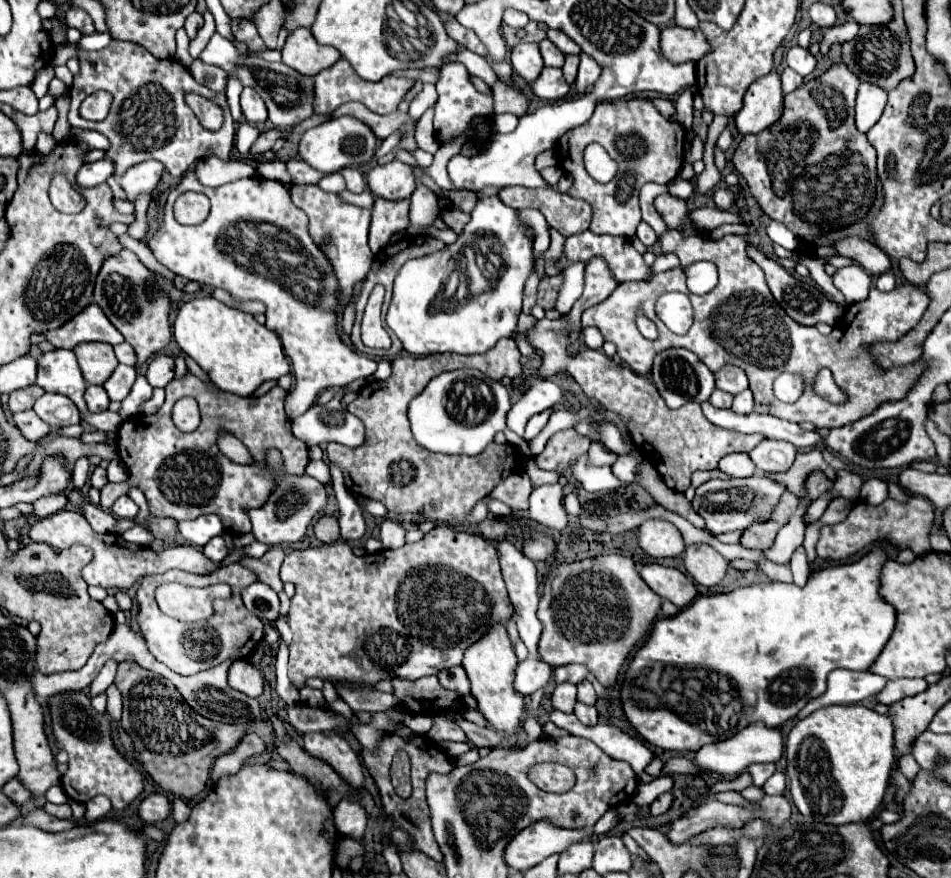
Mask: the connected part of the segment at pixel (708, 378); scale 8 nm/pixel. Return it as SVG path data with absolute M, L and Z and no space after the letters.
M673 347L673 349L665 349L661 351L655 361L653 361L653 383L659 389L661 397L665 399L665 403L671 409L677 409L689 401L707 401L709 395L715 389L715 377L713 373L707 369L707 365L689 349L681 349L681 347Z

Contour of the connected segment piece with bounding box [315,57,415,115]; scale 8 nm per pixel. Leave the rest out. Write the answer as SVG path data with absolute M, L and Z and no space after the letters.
M341 57L333 67L315 75L315 113L333 113L339 105L343 105L347 101L359 101L359 103L367 105L371 111L375 111L379 115L387 115L399 107L399 103L405 99L405 95L413 87L415 87L415 79L393 77L393 75L385 77L379 83L369 83L355 73L355 69L349 65L347 59Z

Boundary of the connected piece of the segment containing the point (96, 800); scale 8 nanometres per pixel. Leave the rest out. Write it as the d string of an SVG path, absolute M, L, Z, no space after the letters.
M97 795L93 797L91 801L85 803L87 805L87 813L85 813L85 819L87 821L97 821L97 819L103 819L109 811L111 811L111 801L105 797L105 795Z

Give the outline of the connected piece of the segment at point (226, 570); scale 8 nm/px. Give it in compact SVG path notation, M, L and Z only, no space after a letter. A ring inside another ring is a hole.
M231 563L207 577L195 577L183 571L167 571L163 575L149 575L141 579L139 591L137 591L137 603L139 603L139 615L137 615L137 623L141 629L141 635L149 647L149 651L153 653L153 657L161 663L165 663L171 671L179 673L179 675L195 675L199 671L211 669L227 659L239 659L247 653L253 653L263 639L263 623L259 617L255 617L253 613L249 613L241 601L241 589L251 585L257 579L257 575L239 565L239 563ZM169 581L177 581L183 585L195 585L195 587L207 587L207 585L215 585L215 583L227 583L231 587L231 597L227 601L221 601L219 605L215 605L215 613L207 619L207 623L193 623L193 625L185 625L177 619L169 619L165 615L161 615L159 607L155 605L155 587L161 583L169 583Z

